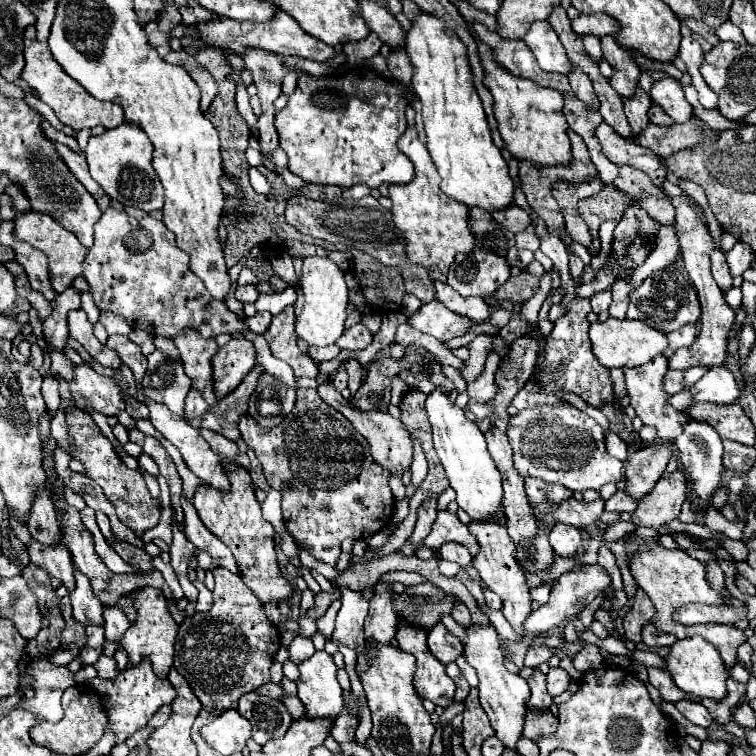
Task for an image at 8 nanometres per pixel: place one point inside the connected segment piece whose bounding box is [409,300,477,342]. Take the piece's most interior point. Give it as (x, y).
(433, 318)

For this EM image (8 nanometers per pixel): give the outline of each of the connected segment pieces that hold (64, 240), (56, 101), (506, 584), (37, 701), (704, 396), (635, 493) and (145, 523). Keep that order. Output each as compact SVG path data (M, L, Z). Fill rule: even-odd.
M43 212L17 214L17 218L15 218L15 238L25 240L31 246L35 246L35 248L39 248L41 252L47 254L51 282L53 282L55 292L63 292L65 288L71 288L73 280L83 272L85 256L87 256L89 250L77 240L77 236L73 236L73 232L61 228L61 224L57 224L57 220L53 220L49 214L43 214Z
M35 26L25 28L23 42L25 42L25 68L23 68L21 76L33 90L37 90L39 98L55 110L57 118L65 126L71 126L75 130L93 128L97 124L101 124L105 128L117 128L125 120L121 106L117 106L113 102L99 102L99 100L95 100L93 96L89 96L89 92L85 92L85 88L81 88L71 76L67 76L63 72L63 68L55 62L53 54L49 52L47 42L39 42L35 38Z
M473 520L473 522L469 522L469 532L477 538L477 542L481 546L479 554L473 558L473 566L477 568L481 580L495 594L501 596L501 600L503 600L503 608L501 608L503 616L513 626L517 636L523 636L525 630L521 628L521 624L525 624L525 616L529 616L529 612L531 612L531 596L529 596L529 588L525 586L523 570L517 566L517 562L513 558L515 544L507 536L507 526L501 526L497 522L493 522L493 520Z
M41 658L31 662L29 674L35 678L33 688L35 696L25 700L23 706L37 714L39 720L59 722L63 718L61 708L61 694L65 688L75 686L75 674L67 666L57 666L49 658Z
M725 366L711 368L699 382L689 388L693 402L712 402L731 404L739 396L739 388L735 384L733 374Z
M653 444L649 448L641 448L629 454L625 468L625 478L627 478L625 492L631 494L635 500L645 496L665 472L671 456L673 450L669 448L669 444L659 444L659 446Z
M67 408L65 418L67 418L67 424L69 424L69 434L75 440L75 450L73 450L71 456L79 458L83 462L85 470L87 470L87 476L103 488L105 496L115 504L117 516L121 518L121 522L125 522L137 536L143 536L145 530L157 526L157 522L159 522L159 504L151 498L141 472L139 470L129 470L121 462L121 458L113 450L111 440L99 430L99 426L95 424L95 420L91 418L89 412L77 410L77 408Z

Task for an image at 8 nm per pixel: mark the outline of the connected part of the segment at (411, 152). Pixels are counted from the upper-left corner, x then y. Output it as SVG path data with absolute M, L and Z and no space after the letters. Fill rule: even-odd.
M415 126L405 130L397 146L415 164L415 176L409 184L389 186L389 198L393 200L393 222L403 232L407 240L407 254L413 262L425 266L427 270L447 274L453 258L461 252L471 252L475 246L475 236L469 228L469 206L461 204L459 200L449 200L449 196L441 192L441 178L425 144L419 140Z

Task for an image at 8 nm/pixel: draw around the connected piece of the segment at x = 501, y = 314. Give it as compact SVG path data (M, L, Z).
M505 309L495 312L486 322L501 329L508 324L513 312Z

